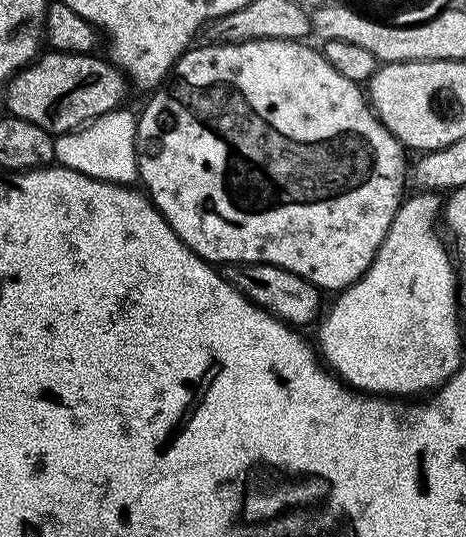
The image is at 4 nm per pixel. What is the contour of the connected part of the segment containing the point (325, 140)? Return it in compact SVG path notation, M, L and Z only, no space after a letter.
M246 40L240 44L217 44L214 42L204 43L204 48L198 46L192 47L184 52L182 58L176 62L173 75L166 81L165 89L156 91L155 96L151 100L151 105L139 112L136 126L136 158L139 163L138 179L141 181L142 187L145 189L146 195L152 204L159 209L159 212L169 222L169 226L177 233L180 238L189 245L202 260L206 260L215 266L225 264L272 264L278 268L289 270L293 274L297 274L301 278L305 278L311 284L315 284L320 290L326 290L331 294L338 293L344 288L348 288L351 284L355 284L369 270L369 266L375 261L377 250L381 250L381 242L385 242L385 234L389 234L389 226L393 222L393 218L397 214L399 205L404 199L403 183L406 185L409 180L409 159L408 153L405 151L399 139L395 137L389 129L379 121L379 117L375 115L368 97L365 95L364 89L358 83L349 78L345 78L345 74L337 74L337 70L333 70L333 66L329 66L329 62L325 62L322 51L318 47L310 48L310 43L296 42L294 40Z

